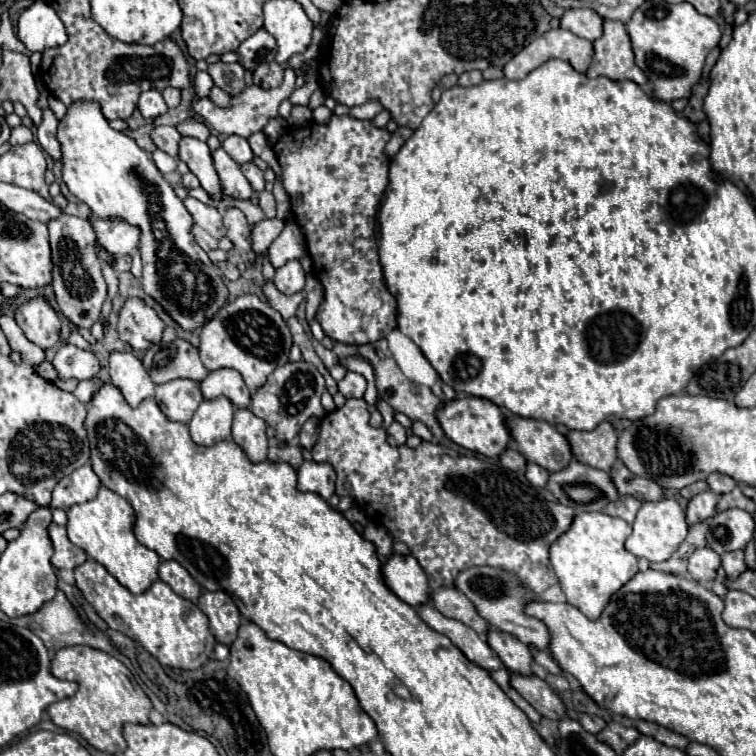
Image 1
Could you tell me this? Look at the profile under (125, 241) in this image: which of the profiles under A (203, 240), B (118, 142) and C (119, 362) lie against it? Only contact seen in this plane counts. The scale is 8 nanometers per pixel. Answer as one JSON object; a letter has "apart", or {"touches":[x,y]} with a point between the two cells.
{"A":"apart","B":{"touches":[126,223]},"C":"apart"}

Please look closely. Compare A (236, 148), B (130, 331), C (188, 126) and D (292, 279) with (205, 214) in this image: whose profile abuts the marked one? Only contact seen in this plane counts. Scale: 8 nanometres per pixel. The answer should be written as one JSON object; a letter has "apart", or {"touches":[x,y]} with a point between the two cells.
{"A":"apart","B":"apart","C":"apart","D":"apart"}

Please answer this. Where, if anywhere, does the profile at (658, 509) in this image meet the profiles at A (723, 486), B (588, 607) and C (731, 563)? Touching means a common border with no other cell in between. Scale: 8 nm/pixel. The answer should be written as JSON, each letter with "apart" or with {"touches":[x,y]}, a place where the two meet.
{"A":"apart","B":{"touches":[625,541]},"C":"apart"}

